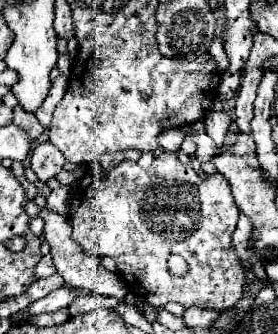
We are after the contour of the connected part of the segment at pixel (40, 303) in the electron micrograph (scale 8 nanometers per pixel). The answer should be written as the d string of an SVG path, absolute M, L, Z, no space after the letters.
M63 284L63 286L55 288L55 290L51 290L45 298L31 302L31 304L27 306L29 316L43 314L43 312L55 312L55 310L67 308L77 296L79 296L79 290L77 290L77 288L71 288L71 286Z

